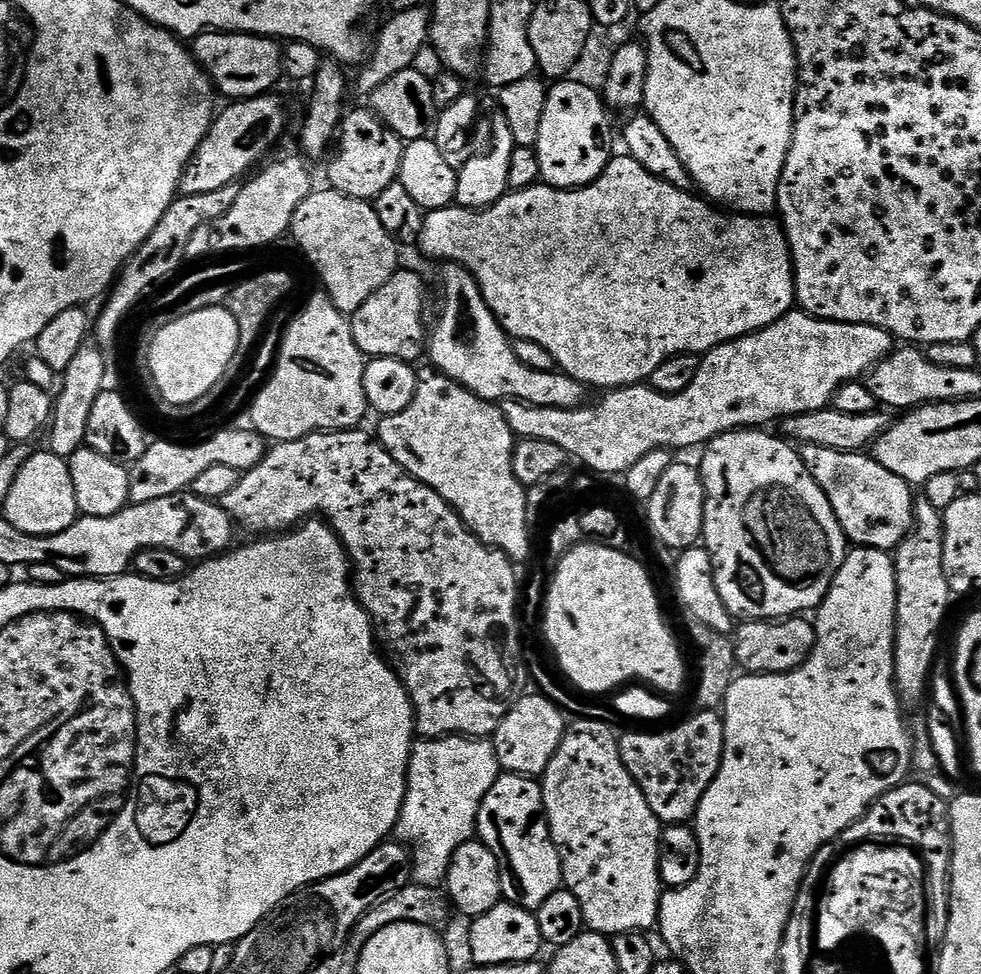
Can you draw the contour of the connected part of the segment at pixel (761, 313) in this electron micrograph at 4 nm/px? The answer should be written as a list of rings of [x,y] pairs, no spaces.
[[[620,154],[617,160],[616,157],[609,159],[606,170],[584,188],[561,190],[541,182],[532,188],[509,191],[488,208],[449,206],[428,212],[424,217],[424,229],[420,231],[418,248],[439,262],[458,264],[472,273],[489,310],[495,314],[496,321],[504,327],[509,337],[538,342],[538,346],[550,350],[550,358],[554,358],[559,371],[592,390],[628,388],[631,384],[647,381],[648,376],[654,374],[662,362],[666,362],[666,358],[687,352],[703,354],[717,348],[719,344],[728,344],[752,332],[761,332],[778,318],[793,311],[796,304],[796,274],[792,271],[792,252],[788,249],[788,238],[779,219],[771,215],[729,214],[699,195],[683,192],[662,178],[654,178],[650,170],[642,170],[642,166],[638,166],[638,162],[634,162],[634,158],[627,154]]]

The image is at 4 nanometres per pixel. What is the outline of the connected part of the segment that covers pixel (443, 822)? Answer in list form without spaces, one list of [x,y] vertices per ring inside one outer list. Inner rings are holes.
[[[444,736],[440,740],[417,739],[412,746],[408,763],[408,789],[402,802],[400,817],[394,833],[399,843],[414,853],[412,880],[422,886],[440,888],[448,879],[448,867],[458,850],[467,840],[476,836],[478,810],[490,794],[490,786],[502,775],[502,769],[491,739],[470,736]]]

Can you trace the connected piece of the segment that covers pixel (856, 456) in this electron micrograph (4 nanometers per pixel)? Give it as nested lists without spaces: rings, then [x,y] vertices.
[[[814,444],[803,445],[799,449],[799,453],[805,466],[810,470],[810,474],[826,494],[845,536],[853,545],[861,548],[877,548],[883,552],[891,553],[908,537],[914,523],[913,485],[898,478],[898,474],[890,474],[890,470],[886,470],[886,466],[882,466],[868,454],[839,452],[838,450],[830,450],[826,446]]]

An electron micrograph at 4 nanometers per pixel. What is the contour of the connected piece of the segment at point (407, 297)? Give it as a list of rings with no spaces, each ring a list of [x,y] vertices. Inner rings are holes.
[[[397,270],[380,289],[357,312],[351,313],[354,342],[365,357],[394,358],[416,362],[426,352],[426,324],[424,328],[424,307],[428,304],[428,292],[424,280],[416,272]]]

